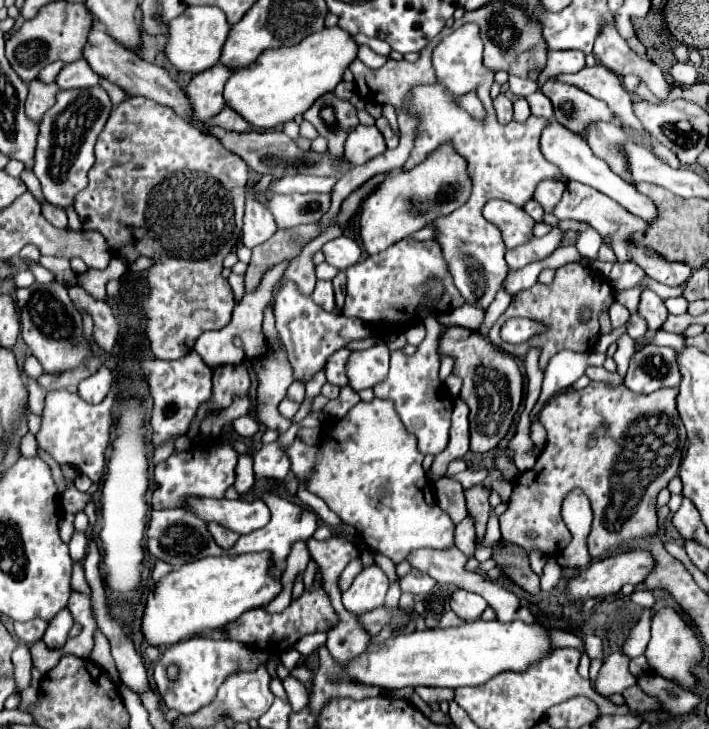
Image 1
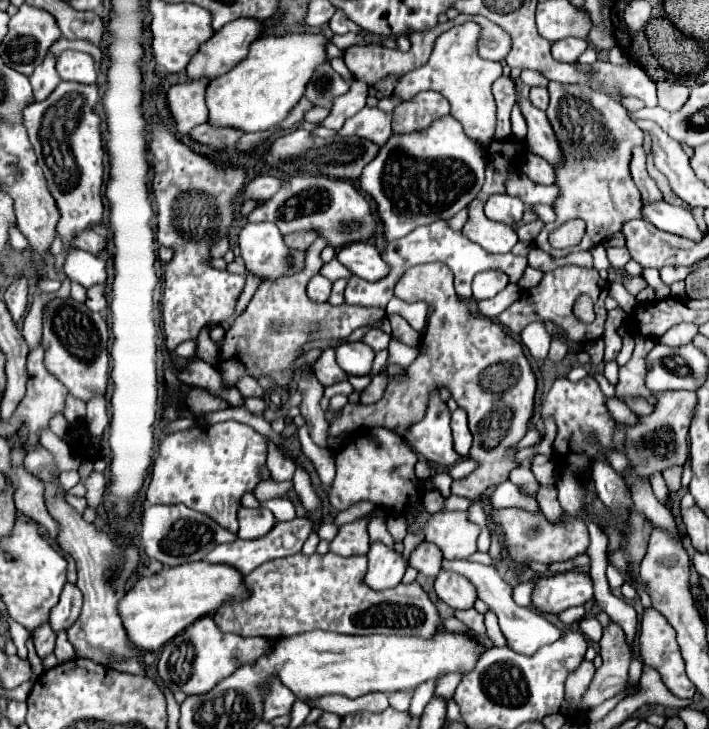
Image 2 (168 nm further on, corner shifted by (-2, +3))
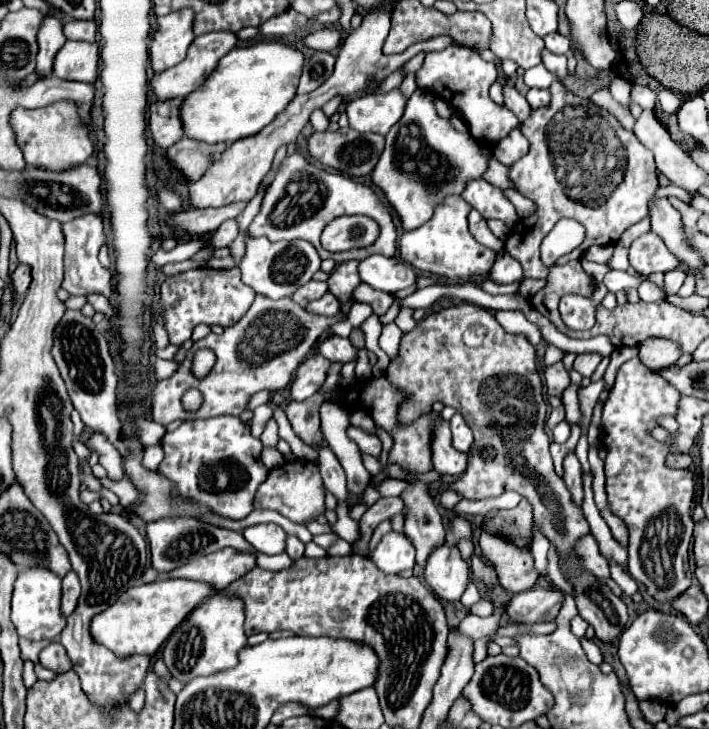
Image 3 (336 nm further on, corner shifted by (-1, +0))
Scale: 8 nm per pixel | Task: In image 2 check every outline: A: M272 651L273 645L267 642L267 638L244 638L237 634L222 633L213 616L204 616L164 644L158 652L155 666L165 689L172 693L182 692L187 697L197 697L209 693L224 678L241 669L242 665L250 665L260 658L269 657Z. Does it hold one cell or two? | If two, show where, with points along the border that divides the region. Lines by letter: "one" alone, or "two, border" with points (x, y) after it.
A: one

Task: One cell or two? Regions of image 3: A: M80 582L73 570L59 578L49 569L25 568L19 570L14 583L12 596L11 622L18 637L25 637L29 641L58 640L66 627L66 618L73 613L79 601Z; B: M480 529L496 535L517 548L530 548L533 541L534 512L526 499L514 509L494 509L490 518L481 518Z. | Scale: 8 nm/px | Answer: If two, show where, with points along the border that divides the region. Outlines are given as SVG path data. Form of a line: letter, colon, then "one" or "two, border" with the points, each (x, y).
A: two, border (62, 578), (60, 608), (66, 617)
B: one

